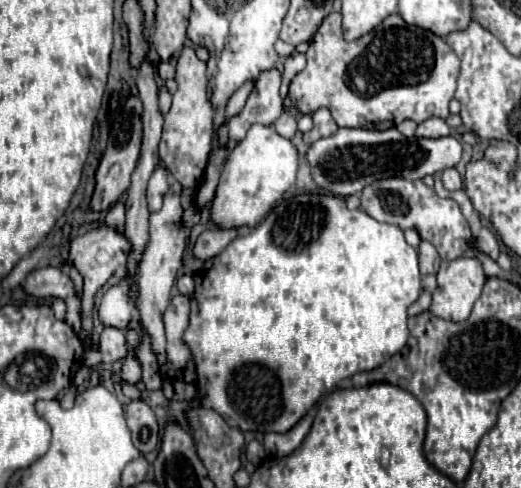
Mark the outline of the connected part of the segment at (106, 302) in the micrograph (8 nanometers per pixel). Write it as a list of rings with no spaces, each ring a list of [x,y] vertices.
[[[123,276],[115,286],[111,286],[99,304],[99,320],[103,326],[127,328],[131,318],[135,316],[135,304],[131,298],[133,276]]]

